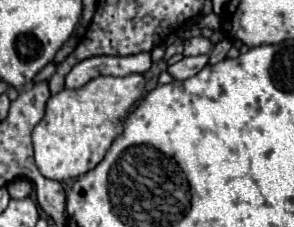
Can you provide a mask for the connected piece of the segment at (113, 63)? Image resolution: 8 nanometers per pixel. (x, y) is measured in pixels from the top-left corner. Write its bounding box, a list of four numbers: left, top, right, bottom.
[64,52,152,88]

